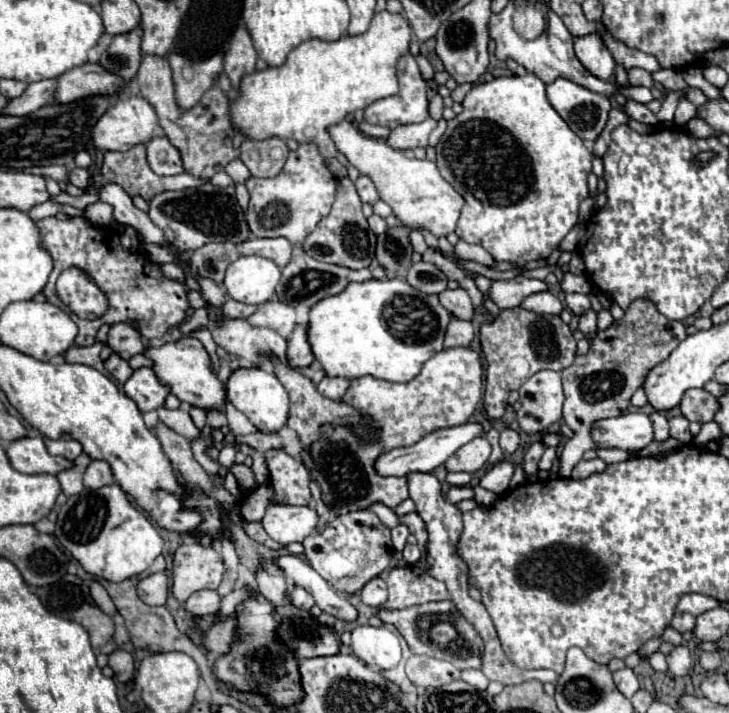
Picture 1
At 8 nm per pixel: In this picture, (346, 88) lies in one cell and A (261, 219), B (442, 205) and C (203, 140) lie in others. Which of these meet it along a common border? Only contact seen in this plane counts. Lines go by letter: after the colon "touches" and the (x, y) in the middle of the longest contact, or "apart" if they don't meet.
A: touches (321, 157)
B: touches (332, 138)
C: touches (229, 115)

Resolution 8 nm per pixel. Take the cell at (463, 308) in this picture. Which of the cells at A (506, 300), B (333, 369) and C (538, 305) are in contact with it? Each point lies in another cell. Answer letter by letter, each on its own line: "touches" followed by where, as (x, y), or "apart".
A: apart
B: touches (443, 305)
C: apart

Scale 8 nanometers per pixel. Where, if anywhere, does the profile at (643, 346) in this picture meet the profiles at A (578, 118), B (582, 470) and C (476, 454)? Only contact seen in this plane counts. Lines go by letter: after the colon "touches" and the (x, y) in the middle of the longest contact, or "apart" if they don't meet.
A: apart
B: touches (575, 466)
C: apart

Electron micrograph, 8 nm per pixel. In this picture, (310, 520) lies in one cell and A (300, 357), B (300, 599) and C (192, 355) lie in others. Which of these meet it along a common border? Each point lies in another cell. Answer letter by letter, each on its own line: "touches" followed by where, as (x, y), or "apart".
A: apart
B: apart
C: apart

